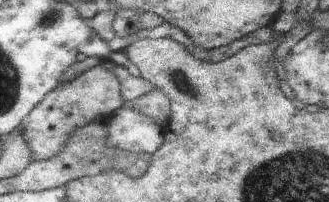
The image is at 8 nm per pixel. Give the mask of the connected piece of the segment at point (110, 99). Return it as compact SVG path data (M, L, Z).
M97 64L95 68L77 74L73 80L51 90L26 117L22 136L31 146L31 159L49 160L57 156L65 148L73 130L95 122L99 116L110 116L123 106L125 103L121 97L121 86L111 67Z

